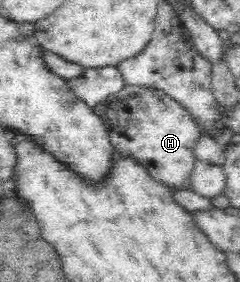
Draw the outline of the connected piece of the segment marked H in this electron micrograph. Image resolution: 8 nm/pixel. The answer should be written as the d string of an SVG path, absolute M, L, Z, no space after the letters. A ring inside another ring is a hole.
M123 86L121 91L113 92L104 103L99 103L93 108L93 112L105 124L107 132L111 135L112 147L115 147L120 157L132 159L135 164L142 166L151 178L162 182L169 188L189 187L189 175L196 161L194 150L203 134L192 114L173 96L154 87Z

